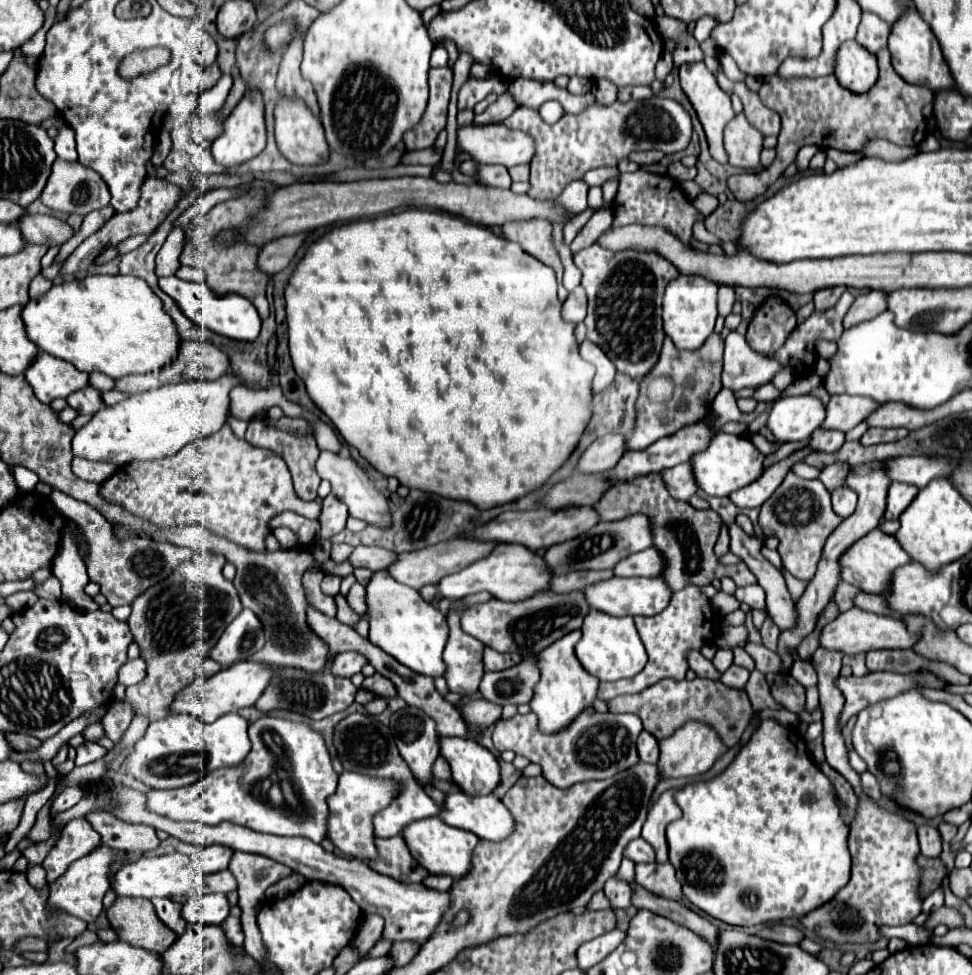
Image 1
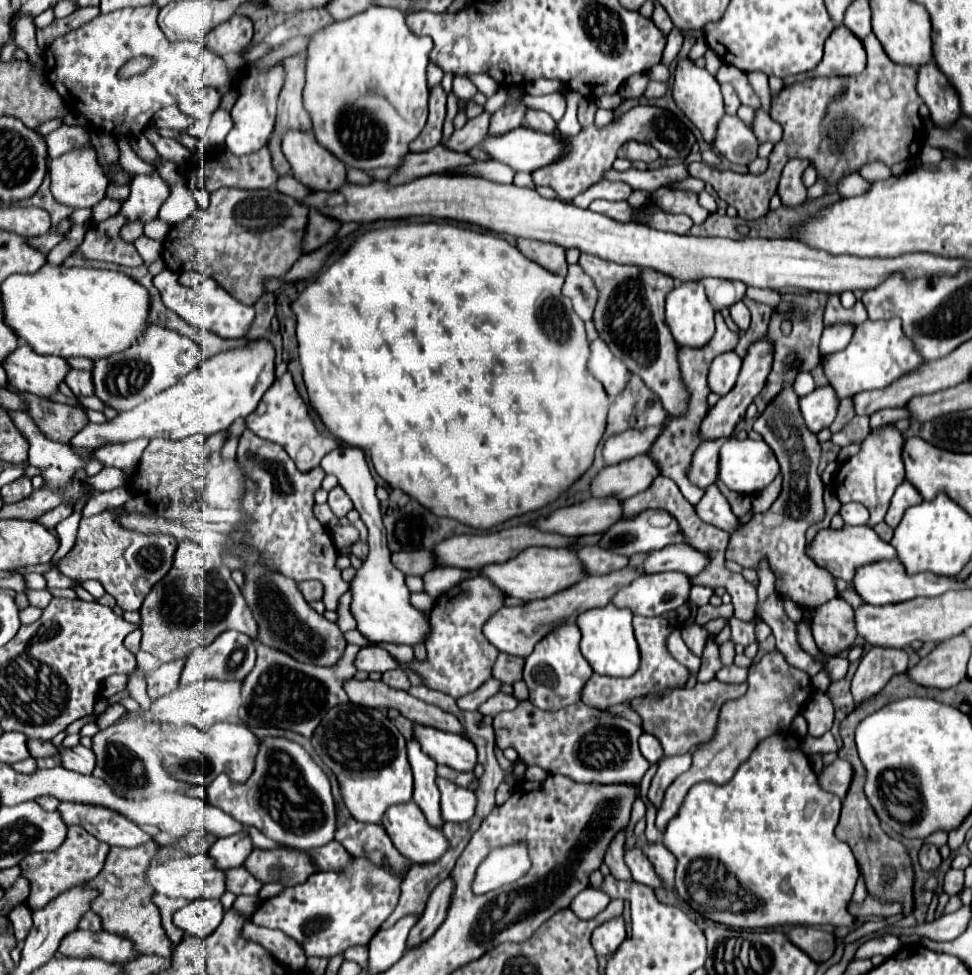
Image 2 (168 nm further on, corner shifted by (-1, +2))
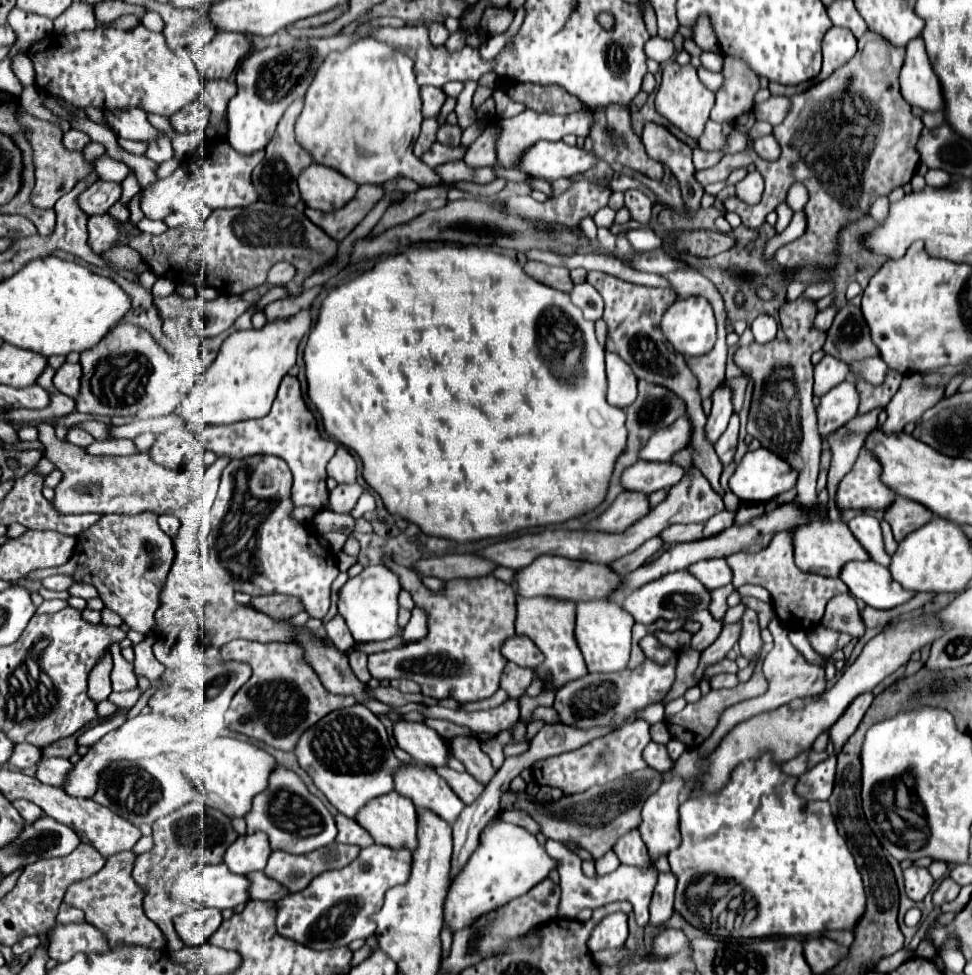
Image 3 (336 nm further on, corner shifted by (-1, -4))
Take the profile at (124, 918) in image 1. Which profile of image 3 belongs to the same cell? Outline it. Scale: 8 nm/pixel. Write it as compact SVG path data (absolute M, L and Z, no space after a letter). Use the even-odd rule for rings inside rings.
M122 851L118 855L108 857L102 871L94 873L90 879L72 883L66 891L64 901L82 909L86 913L86 923L100 929L112 949L122 945L144 945L144 947L164 949L166 939L162 931L154 921L150 921L144 915L144 909L142 909L144 889L132 879L134 859L136 855L132 851Z

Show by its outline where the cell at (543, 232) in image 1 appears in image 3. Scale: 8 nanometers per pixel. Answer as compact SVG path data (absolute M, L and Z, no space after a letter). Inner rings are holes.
M528 261L524 265L524 271L530 273L534 279L538 279L540 283L554 287L558 291L570 293L574 283L570 279L570 271L566 267L550 267L546 263L538 263L538 261Z

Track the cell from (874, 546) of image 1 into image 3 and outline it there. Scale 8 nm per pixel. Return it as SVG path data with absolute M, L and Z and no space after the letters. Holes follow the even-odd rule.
M814 521L806 527L798 527L794 531L794 561L802 571L826 575L826 577L838 577L840 569L848 561L868 561L868 553L858 543L858 539L852 535L846 523L842 521Z

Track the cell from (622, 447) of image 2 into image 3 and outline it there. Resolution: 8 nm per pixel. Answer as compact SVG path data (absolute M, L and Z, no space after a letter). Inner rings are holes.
M682 415L670 427L664 427L652 435L640 451L640 459L670 461L670 455L674 455L674 451L684 451L686 443L690 443L690 419Z

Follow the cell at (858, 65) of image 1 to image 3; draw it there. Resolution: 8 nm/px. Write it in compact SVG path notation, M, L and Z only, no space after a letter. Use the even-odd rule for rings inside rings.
M832 27L822 41L822 71L816 77L816 81L826 79L830 73L834 73L838 67L842 67L846 61L850 61L856 53L856 37L850 35L850 31L842 27Z

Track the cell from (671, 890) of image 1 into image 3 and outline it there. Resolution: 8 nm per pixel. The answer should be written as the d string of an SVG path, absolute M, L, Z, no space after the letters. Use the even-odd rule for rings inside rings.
M638 829L622 835L622 839L618 839L618 843L612 849L618 855L620 863L642 867L642 869L648 867L648 851L642 837L638 835Z

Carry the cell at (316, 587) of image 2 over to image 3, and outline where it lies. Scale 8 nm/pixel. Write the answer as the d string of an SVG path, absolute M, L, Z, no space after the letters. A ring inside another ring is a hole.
M288 595L254 597L254 599L250 599L248 605L278 621L288 621L290 617L294 617L296 613L302 611L302 603L298 603L296 597L288 597Z

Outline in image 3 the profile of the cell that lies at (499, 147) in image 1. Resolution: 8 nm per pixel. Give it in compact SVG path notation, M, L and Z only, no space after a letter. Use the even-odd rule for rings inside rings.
M538 141L522 155L520 169L532 177L554 181L560 177L578 177L592 169L596 161L582 147L570 147L564 141Z

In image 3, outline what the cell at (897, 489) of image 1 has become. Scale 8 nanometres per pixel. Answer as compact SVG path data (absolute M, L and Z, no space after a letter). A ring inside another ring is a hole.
M896 497L896 501L884 511L884 519L890 523L896 541L902 541L906 535L924 527L934 515L920 503Z

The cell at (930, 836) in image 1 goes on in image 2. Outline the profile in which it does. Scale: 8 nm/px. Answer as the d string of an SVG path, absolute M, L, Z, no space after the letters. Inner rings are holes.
M930 843L922 845L922 849L920 849L920 865L922 865L926 871L936 869L936 867L940 865L940 861L942 861L942 857L940 857L936 845L930 845Z

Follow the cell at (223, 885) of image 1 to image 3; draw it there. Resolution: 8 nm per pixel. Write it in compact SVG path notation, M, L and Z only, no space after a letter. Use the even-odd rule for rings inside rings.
M254 871L246 877L250 879L250 897L252 899L278 901L278 899L290 895L290 891L286 891L286 887L282 887L282 883L270 879L264 871Z

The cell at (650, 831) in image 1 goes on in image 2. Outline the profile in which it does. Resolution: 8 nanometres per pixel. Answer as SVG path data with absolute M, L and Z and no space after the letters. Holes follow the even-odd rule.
M772 651L762 657L760 663L754 663L748 673L748 691L744 697L726 701L720 711L720 721L718 721L718 733L710 743L704 743L696 753L690 771L682 773L664 793L662 805L656 815L656 827L662 831L672 817L678 815L684 797L688 789L696 783L702 781L712 781L712 783L728 783L732 775L736 773L738 765L746 761L752 753L752 749L764 739L774 733L786 733L792 719L800 713L802 705L810 697L810 677L806 673L790 667L784 659L782 653Z

